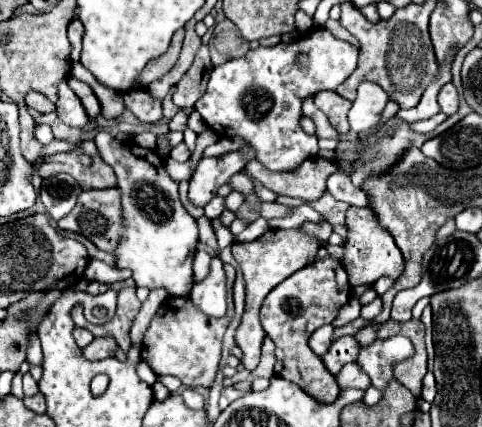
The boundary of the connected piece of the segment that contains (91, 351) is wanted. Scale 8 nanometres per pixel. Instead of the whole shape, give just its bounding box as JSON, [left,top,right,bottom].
[83,338,117,360]

